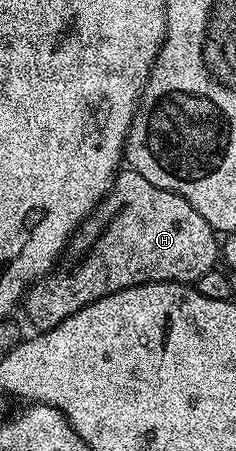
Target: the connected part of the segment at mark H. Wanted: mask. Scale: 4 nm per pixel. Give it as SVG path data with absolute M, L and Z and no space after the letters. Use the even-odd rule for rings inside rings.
M123 170L116 175L107 197L96 204L95 211L80 224L78 232L69 242L62 263L27 289L21 308L27 311L27 320L32 324L32 329L52 328L65 322L69 314L77 314L77 310L89 306L89 302L97 302L129 286L166 280L172 284L191 284L199 280L201 274L216 267L220 247L215 229L205 222L205 218L201 218L201 214L197 214L197 210L193 210L193 206L189 206L189 202L185 202L185 198L169 190L161 190L161 186L153 186L153 182L141 178L141 174Z

